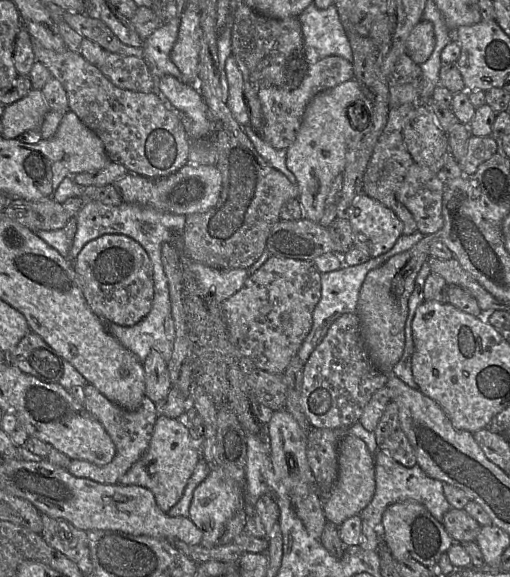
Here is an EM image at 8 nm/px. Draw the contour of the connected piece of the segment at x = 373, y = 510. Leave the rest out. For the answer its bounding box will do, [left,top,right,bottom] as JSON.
[360,450,451,529]

